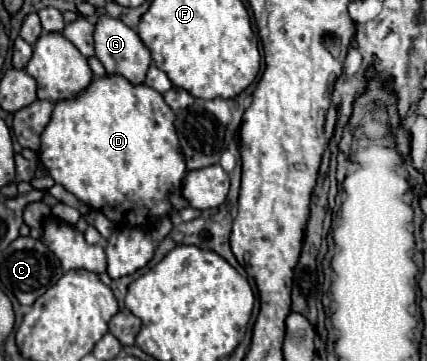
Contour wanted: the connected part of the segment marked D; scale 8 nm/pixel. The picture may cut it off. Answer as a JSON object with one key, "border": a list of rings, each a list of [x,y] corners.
{"border":[[[105,74],[101,78],[93,78],[91,84],[75,98],[55,102],[51,120],[41,134],[39,158],[51,178],[91,210],[103,212],[109,220],[125,226],[153,226],[161,216],[171,216],[179,208],[187,206],[181,196],[181,184],[187,168],[179,154],[173,120],[175,114],[169,104],[165,104],[163,94],[147,84],[135,86],[119,74]]]}

